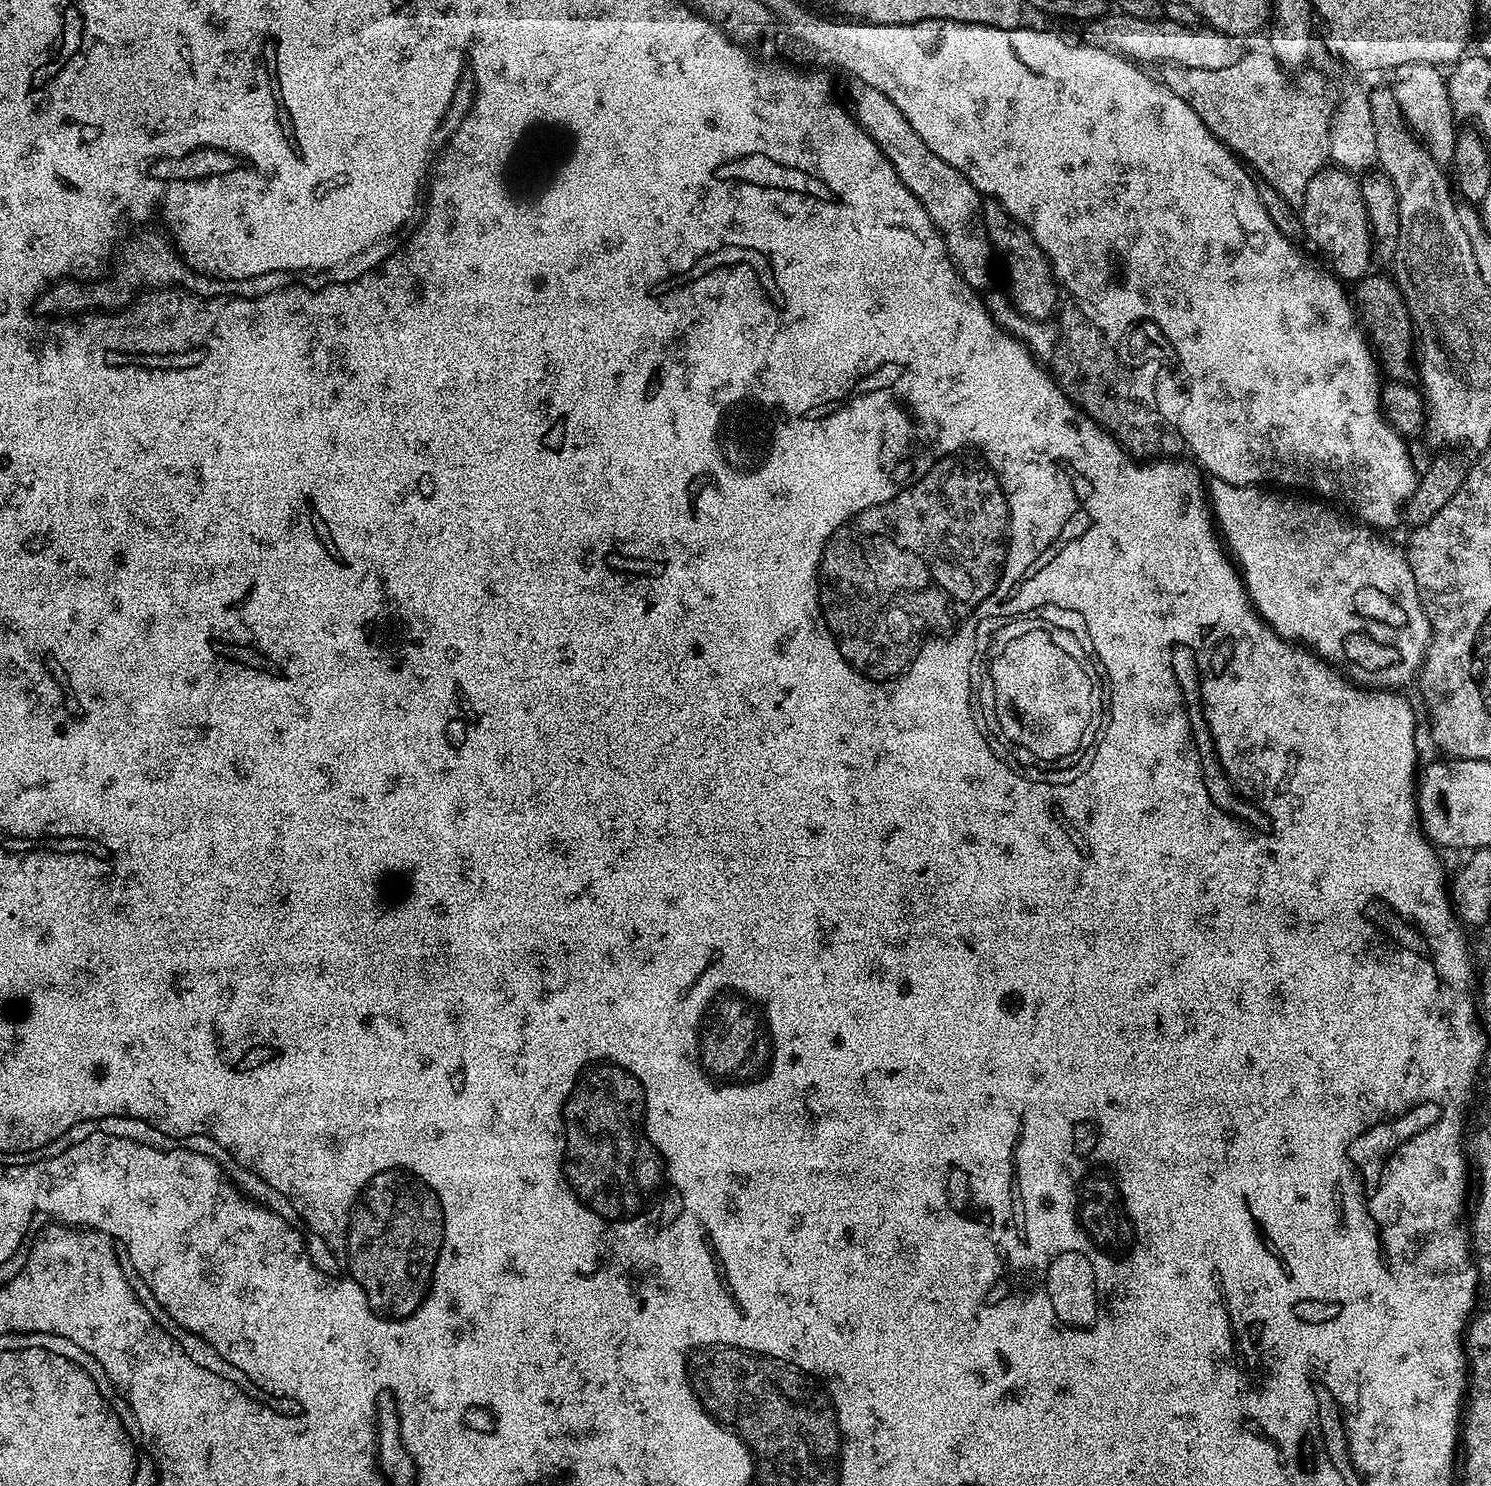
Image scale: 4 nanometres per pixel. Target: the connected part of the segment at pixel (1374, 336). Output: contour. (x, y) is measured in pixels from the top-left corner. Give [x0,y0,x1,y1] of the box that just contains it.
[1355,274,1414,382]

